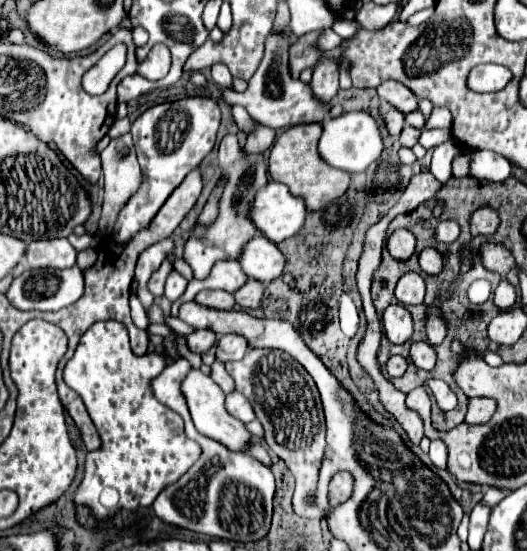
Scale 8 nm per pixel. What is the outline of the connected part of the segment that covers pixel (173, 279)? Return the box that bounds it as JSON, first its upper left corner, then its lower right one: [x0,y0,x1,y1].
[164,270,188,302]

